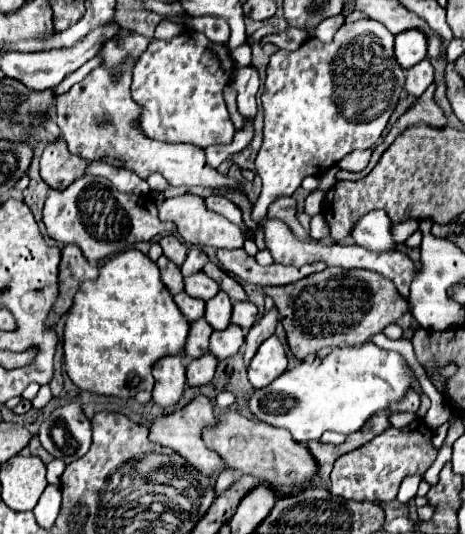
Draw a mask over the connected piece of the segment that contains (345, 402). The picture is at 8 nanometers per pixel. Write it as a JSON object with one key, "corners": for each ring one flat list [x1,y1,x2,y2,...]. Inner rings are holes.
{"corners":[[364,342,362,346,346,346,346,348,336,348,330,354,314,360,304,360,302,364,288,368,284,374,280,374,272,384,266,388,258,388,250,394,248,406,250,412,264,424,276,426,276,428,286,428,292,438,298,444,306,444,310,440,318,440,326,430,332,432,342,432,342,434,352,434,362,424,376,412,388,410,390,402,402,400,406,390,412,386,412,374,404,362,404,358,398,352,388,352,372,342]]}

